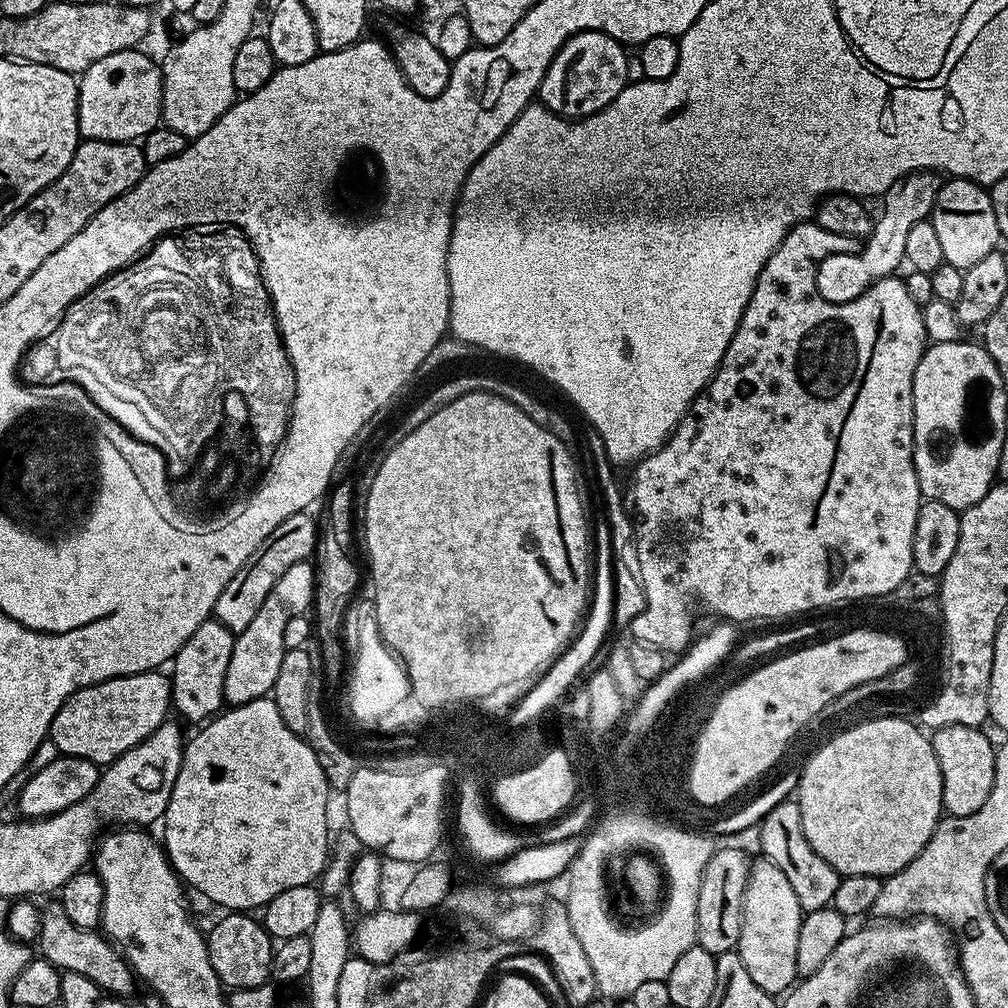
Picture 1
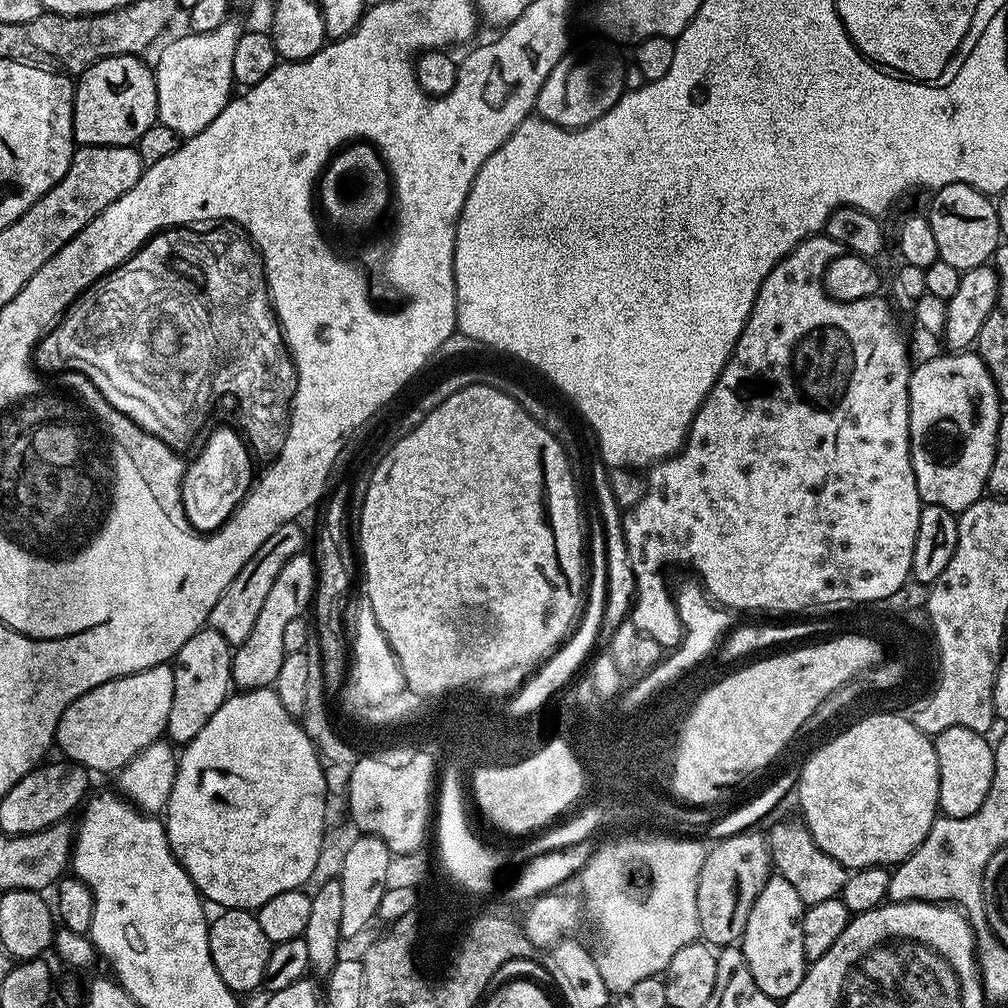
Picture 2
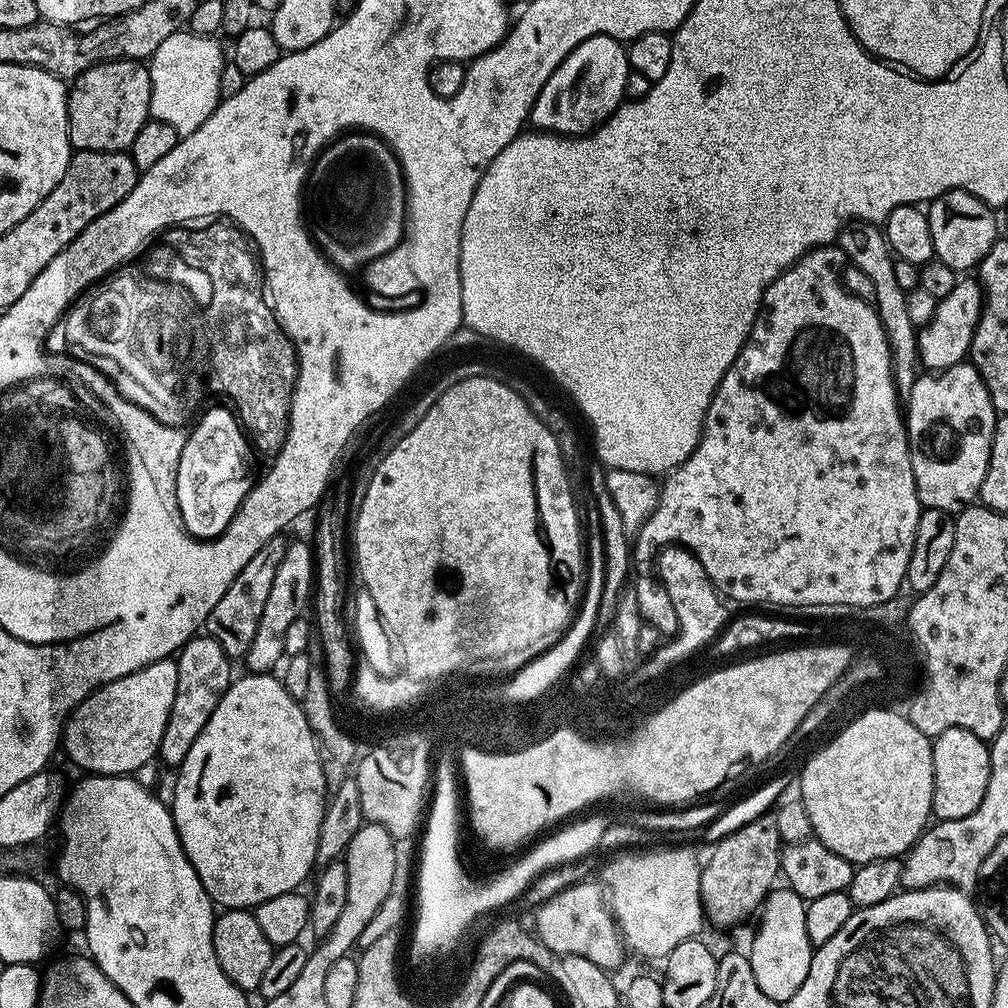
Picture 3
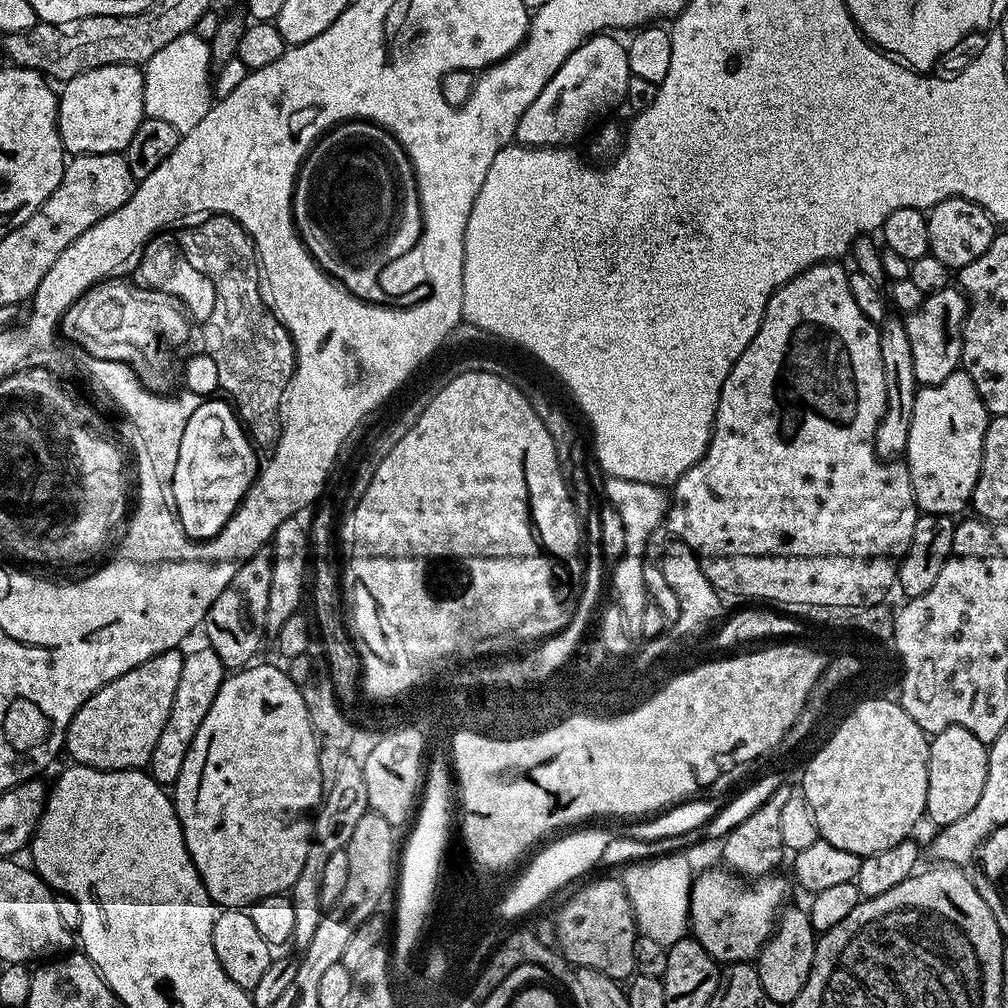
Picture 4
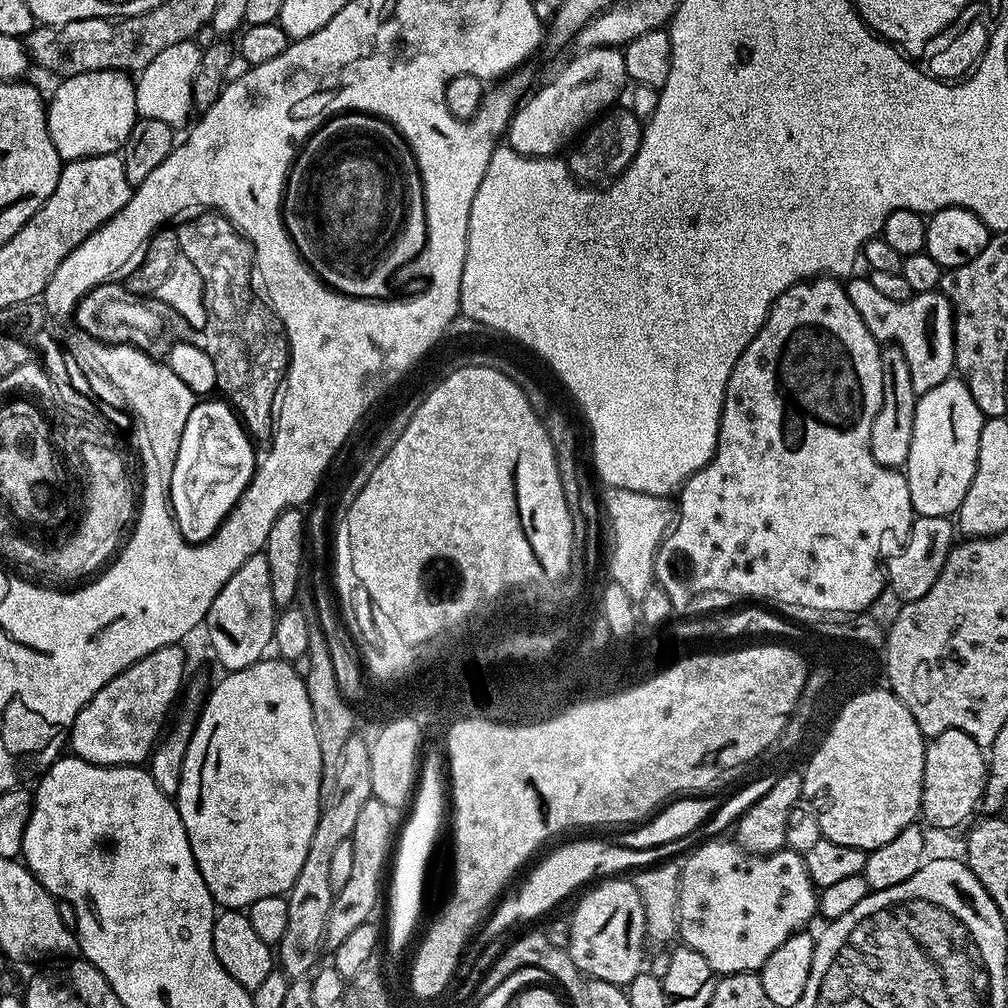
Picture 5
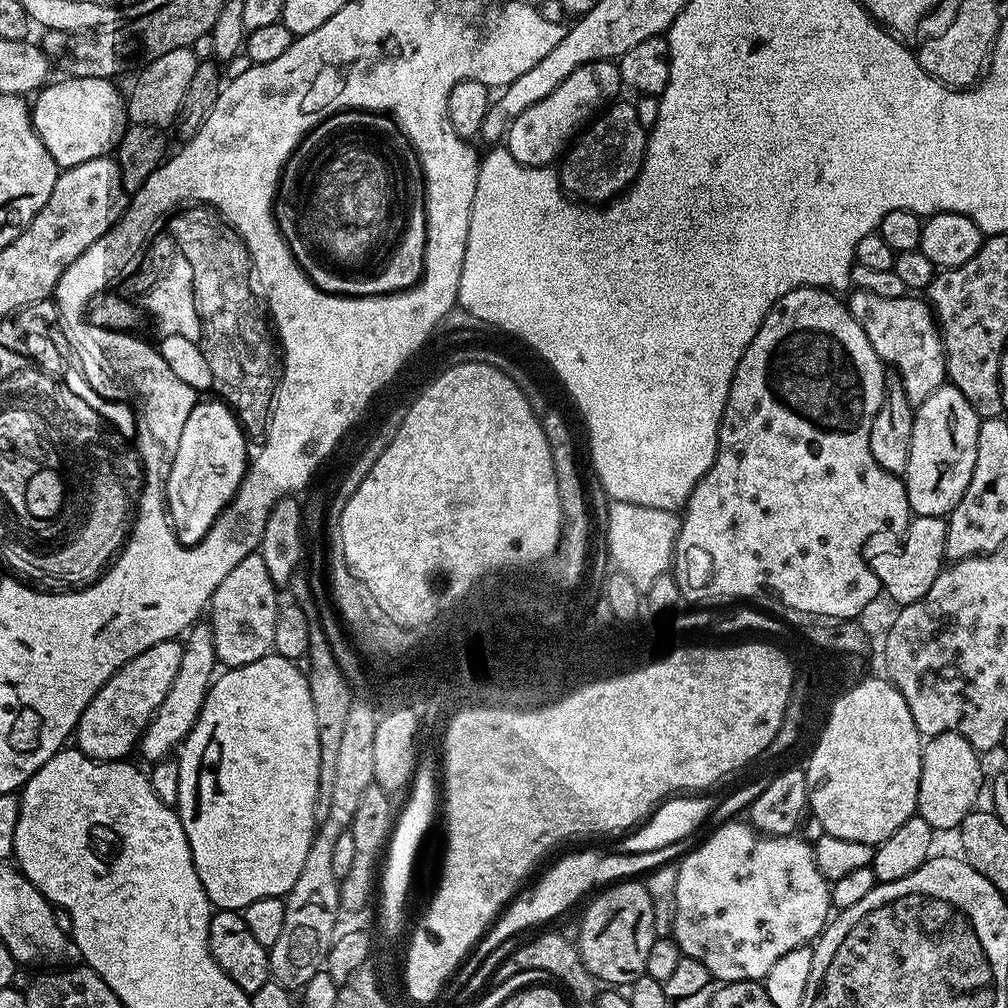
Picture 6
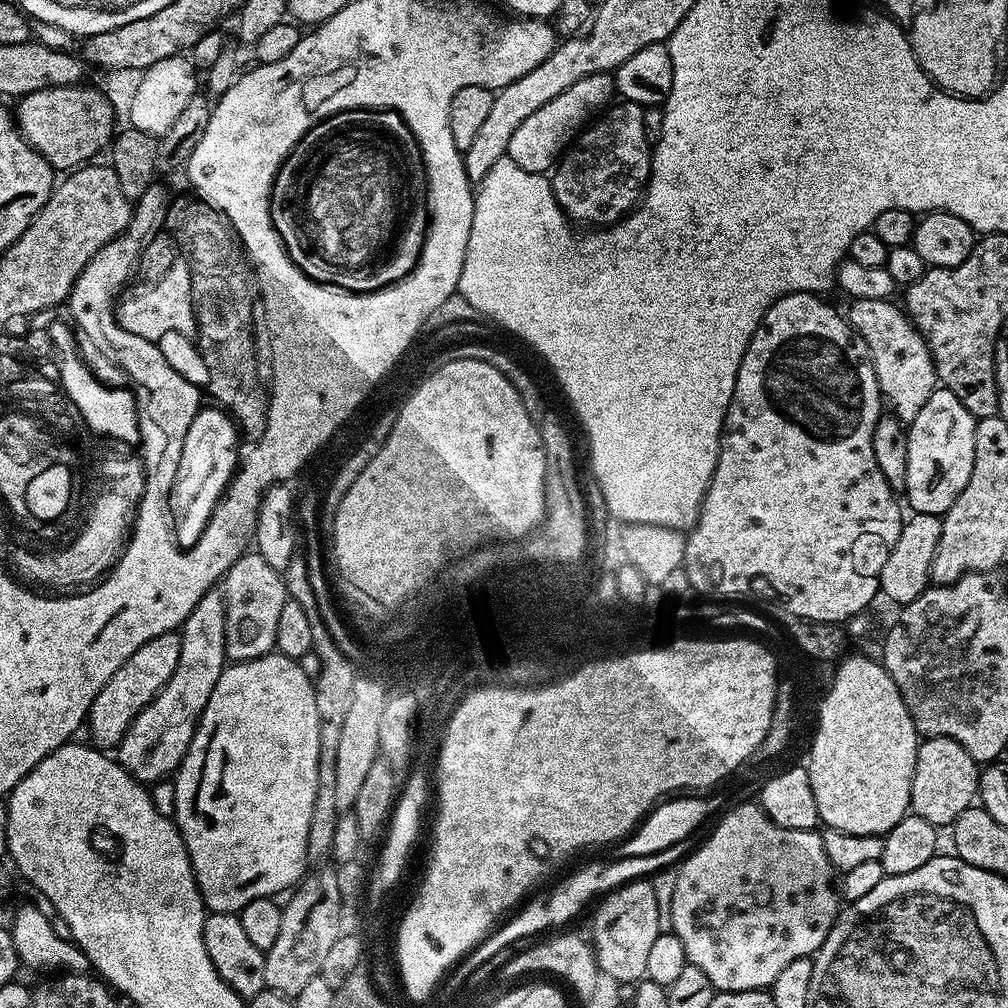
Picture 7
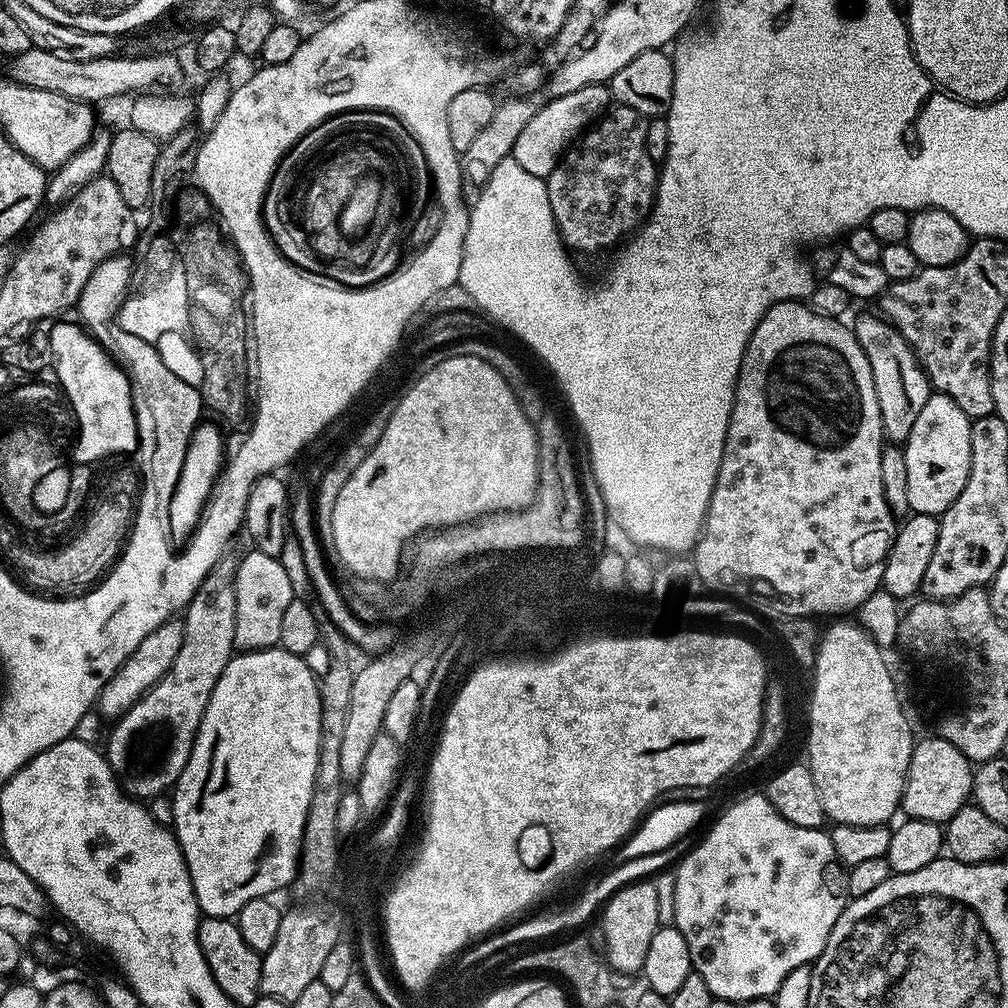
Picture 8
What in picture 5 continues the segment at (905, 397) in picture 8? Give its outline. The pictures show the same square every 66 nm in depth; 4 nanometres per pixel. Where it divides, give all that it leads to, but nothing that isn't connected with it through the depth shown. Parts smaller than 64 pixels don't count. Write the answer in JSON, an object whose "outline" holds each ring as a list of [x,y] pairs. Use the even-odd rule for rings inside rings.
{"outline":[[[859,274],[847,281],[848,297],[854,310],[858,310],[858,318],[866,322],[866,330],[877,342],[891,342],[906,354],[906,362],[910,366],[910,382],[914,382],[914,390],[919,394],[934,390],[942,382],[953,375],[956,367],[954,358],[954,330],[951,323],[916,324],[920,320],[920,312],[912,300],[906,302],[890,302],[878,290],[874,290],[871,279],[864,280]]]}

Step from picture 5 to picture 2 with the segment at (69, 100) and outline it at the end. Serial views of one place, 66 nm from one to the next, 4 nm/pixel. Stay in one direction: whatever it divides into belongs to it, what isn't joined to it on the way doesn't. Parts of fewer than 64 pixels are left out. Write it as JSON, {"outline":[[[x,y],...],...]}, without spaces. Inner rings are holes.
{"outline":[[[139,55],[135,56],[107,56],[98,62],[94,62],[87,70],[79,73],[78,79],[74,84],[74,99],[72,102],[72,138],[77,145],[86,144],[127,144],[135,145],[136,141],[142,138],[142,134],[146,134],[146,130],[150,130],[152,124],[157,123],[156,107],[158,106],[158,90],[156,89],[156,73],[153,65],[148,64]]]}

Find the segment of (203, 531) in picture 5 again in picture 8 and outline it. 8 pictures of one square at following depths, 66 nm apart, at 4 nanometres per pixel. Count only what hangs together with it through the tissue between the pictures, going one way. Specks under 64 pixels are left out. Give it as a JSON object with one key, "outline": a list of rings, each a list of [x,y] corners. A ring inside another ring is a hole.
{"outline":[[[207,422],[197,424],[188,443],[186,462],[182,462],[182,474],[174,478],[176,489],[173,490],[172,497],[169,500],[167,497],[166,500],[166,524],[168,520],[168,528],[172,531],[173,538],[180,540],[179,542],[187,541],[197,531],[202,513],[209,503],[208,495],[216,484],[216,475],[224,464],[224,456],[226,457],[225,433],[220,433],[214,425]]]}

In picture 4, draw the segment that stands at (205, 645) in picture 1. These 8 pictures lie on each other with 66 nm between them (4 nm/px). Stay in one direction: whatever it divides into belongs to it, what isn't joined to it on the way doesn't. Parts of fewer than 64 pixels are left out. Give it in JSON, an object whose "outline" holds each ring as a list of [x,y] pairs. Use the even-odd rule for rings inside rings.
{"outline":[[[210,646],[196,648],[185,655],[182,662],[182,674],[178,674],[178,690],[174,690],[174,702],[170,714],[166,718],[166,726],[158,738],[158,746],[154,746],[154,754],[150,765],[150,775],[161,786],[175,785],[180,779],[182,762],[186,762],[186,754],[196,741],[198,726],[204,724],[210,706],[214,706],[214,698],[226,679],[226,669],[222,658]]]}

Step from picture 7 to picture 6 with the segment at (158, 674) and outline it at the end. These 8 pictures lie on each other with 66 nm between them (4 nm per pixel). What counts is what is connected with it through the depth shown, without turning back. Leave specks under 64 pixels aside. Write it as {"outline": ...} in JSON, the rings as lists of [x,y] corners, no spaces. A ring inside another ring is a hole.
{"outline":[[[179,639],[158,642],[126,662],[94,694],[76,724],[74,744],[91,760],[124,760],[139,745],[140,735],[154,718],[162,698],[174,686],[178,666],[182,666],[184,645]]]}

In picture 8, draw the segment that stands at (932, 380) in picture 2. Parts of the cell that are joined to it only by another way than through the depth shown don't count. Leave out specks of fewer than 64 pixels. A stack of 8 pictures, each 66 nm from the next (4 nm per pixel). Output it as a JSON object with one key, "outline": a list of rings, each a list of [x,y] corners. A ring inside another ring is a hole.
{"outline":[[[933,394],[928,397],[926,406],[922,406],[918,418],[914,421],[914,430],[910,430],[910,438],[903,445],[906,454],[906,486],[910,493],[910,509],[913,513],[921,512],[937,518],[944,515],[952,503],[962,494],[966,486],[966,478],[970,474],[970,430],[972,420],[954,402],[954,398]]]}

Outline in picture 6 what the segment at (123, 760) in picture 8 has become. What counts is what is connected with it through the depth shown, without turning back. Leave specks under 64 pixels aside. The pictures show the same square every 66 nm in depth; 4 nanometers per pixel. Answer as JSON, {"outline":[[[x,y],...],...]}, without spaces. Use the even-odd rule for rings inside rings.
{"outline":[[[197,623],[187,633],[183,645],[182,666],[178,666],[174,686],[170,686],[166,698],[162,698],[162,706],[158,706],[154,718],[140,735],[138,752],[141,752],[148,762],[167,760],[183,745],[190,730],[195,726],[196,719],[200,716],[202,706],[208,699],[208,689],[212,687],[212,681],[218,672],[214,638],[211,627],[207,623]]]}

